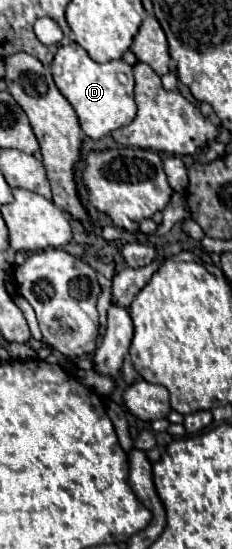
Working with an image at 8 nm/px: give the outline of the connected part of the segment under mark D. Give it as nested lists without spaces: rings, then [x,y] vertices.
[[[70,42],[60,46],[54,60],[52,60],[52,76],[62,92],[62,96],[72,104],[80,128],[88,138],[104,138],[116,128],[128,126],[136,116],[136,102],[134,102],[134,76],[132,66],[122,60],[110,60],[104,64],[94,62],[82,46]]]

